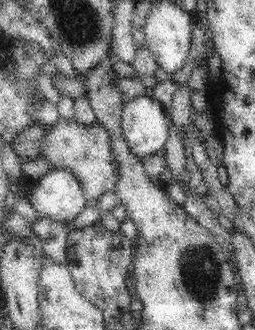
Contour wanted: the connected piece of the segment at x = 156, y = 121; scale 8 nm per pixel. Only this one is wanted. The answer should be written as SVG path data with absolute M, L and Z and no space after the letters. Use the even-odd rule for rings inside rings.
M139 96L122 107L121 126L130 151L140 159L163 154L171 117L153 96Z

